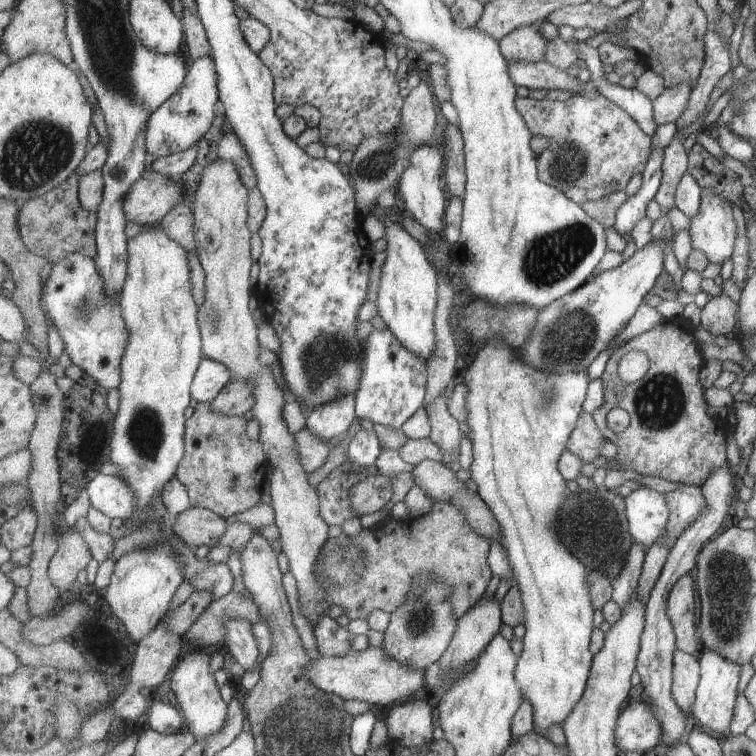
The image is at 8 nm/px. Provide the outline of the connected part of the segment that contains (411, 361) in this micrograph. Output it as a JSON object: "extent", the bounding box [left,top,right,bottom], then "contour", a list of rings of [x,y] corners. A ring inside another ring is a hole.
{"extent":[356,327,428,429],"contour":[[[388,327],[382,330],[374,329],[364,342],[365,360],[361,386],[356,394],[356,416],[367,418],[374,425],[381,424],[399,429],[419,408],[425,408],[428,394],[428,361],[421,354],[413,354],[407,346]]]}

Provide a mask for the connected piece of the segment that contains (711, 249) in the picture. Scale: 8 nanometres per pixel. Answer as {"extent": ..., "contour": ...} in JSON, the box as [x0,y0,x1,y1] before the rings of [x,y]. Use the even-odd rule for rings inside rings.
{"extent":[688,188,740,265],"contour":[[[705,188],[703,190],[701,210],[699,210],[699,214],[695,214],[690,220],[688,231],[693,249],[704,252],[709,256],[711,262],[717,262],[720,265],[725,264],[729,258],[732,258],[740,231],[731,202],[728,202],[723,196],[715,194],[713,188]]]}

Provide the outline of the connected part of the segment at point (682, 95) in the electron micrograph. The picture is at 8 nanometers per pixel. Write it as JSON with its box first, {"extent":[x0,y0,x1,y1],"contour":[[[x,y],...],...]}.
{"extent":[653,82,695,126],"contour":[[[685,82],[681,86],[665,89],[665,92],[653,102],[658,126],[676,123],[685,114],[695,87],[695,84]]]}

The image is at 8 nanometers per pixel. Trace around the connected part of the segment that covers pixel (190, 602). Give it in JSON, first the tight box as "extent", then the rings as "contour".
{"extent":[167,590,215,636],"contour":[[[197,590],[191,598],[187,599],[177,610],[173,610],[167,618],[167,626],[173,634],[183,636],[191,630],[197,619],[203,614],[215,600],[215,594],[209,590]]]}

